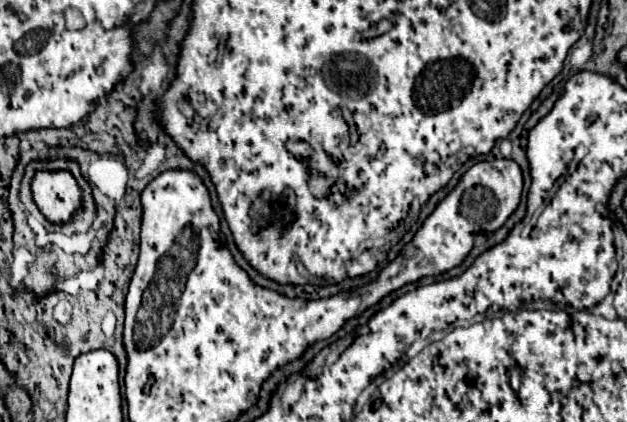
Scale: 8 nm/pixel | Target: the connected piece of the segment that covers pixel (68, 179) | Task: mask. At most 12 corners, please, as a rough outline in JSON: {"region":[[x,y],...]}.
{"region":[[35,170],[33,202],[51,224],[83,206],[69,170]]}

